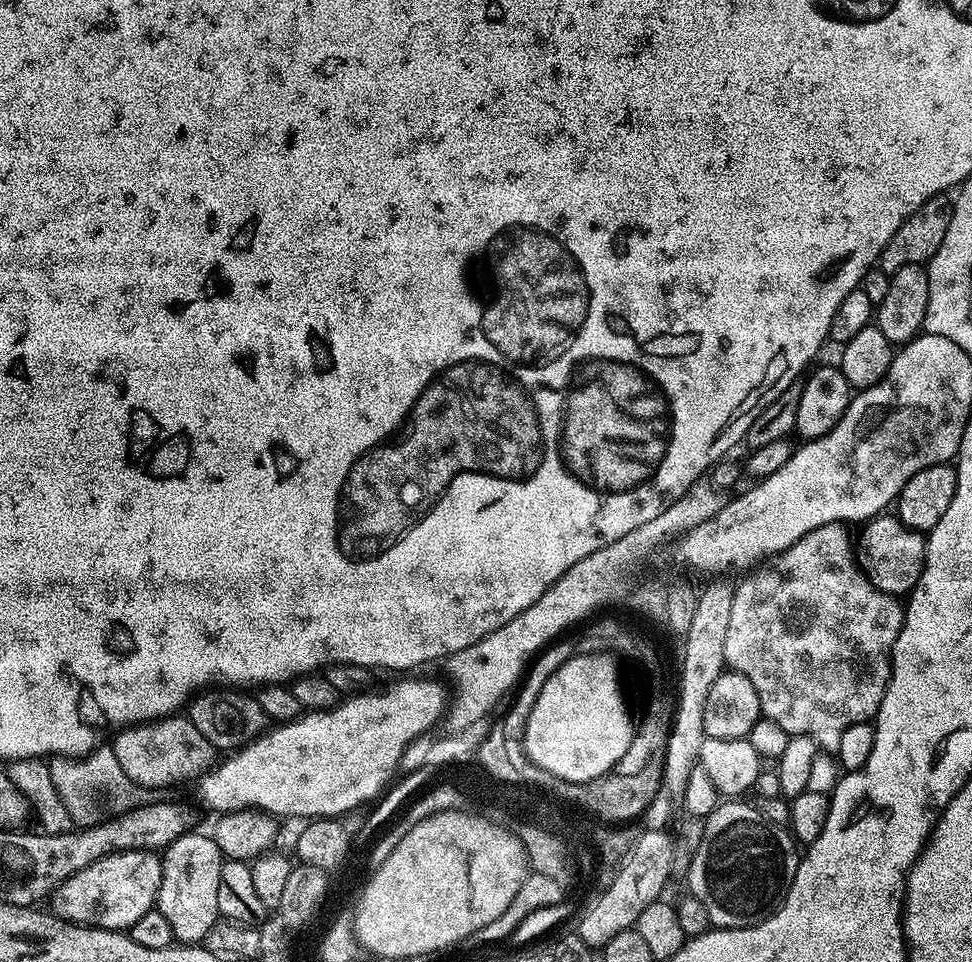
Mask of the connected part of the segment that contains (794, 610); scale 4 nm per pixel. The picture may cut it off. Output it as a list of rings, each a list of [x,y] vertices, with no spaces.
[[[844,524],[818,526],[810,530],[810,534],[794,542],[794,546],[790,546],[785,552],[773,555],[759,566],[753,567],[747,573],[749,576],[736,584],[734,607],[730,610],[730,627],[726,633],[724,663],[731,671],[750,678],[750,686],[758,690],[761,713],[767,719],[778,722],[778,726],[782,726],[782,730],[786,730],[789,737],[809,736],[816,743],[817,749],[824,751],[825,748],[828,754],[834,754],[838,750],[838,742],[842,742],[842,734],[847,728],[855,724],[867,724],[879,712],[888,680],[892,677],[892,647],[904,625],[905,605],[889,592],[876,587],[869,579],[867,571],[861,565],[860,568],[856,565],[856,556],[852,553],[852,540],[848,537],[846,529]]]

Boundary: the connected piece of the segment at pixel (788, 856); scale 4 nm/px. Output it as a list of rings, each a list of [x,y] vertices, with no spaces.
[[[721,802],[703,821],[702,840],[686,879],[687,891],[706,906],[709,925],[717,928],[752,928],[773,916],[786,898],[800,864],[797,841],[783,827],[768,824],[756,806],[740,803],[744,802]]]

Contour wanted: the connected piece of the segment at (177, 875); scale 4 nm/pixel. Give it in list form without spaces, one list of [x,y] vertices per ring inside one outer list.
[[[189,830],[177,838],[169,848],[163,849],[160,865],[162,882],[156,895],[155,907],[170,924],[173,937],[181,944],[199,945],[206,934],[221,919],[218,910],[218,874],[224,860],[219,846],[211,835],[203,836]]]

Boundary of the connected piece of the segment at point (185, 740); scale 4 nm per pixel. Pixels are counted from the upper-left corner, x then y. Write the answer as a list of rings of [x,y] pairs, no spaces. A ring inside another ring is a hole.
[[[173,714],[147,724],[124,726],[117,732],[120,733],[110,740],[114,755],[126,778],[140,788],[172,790],[175,784],[199,781],[212,771],[218,760],[217,749],[184,714]]]

